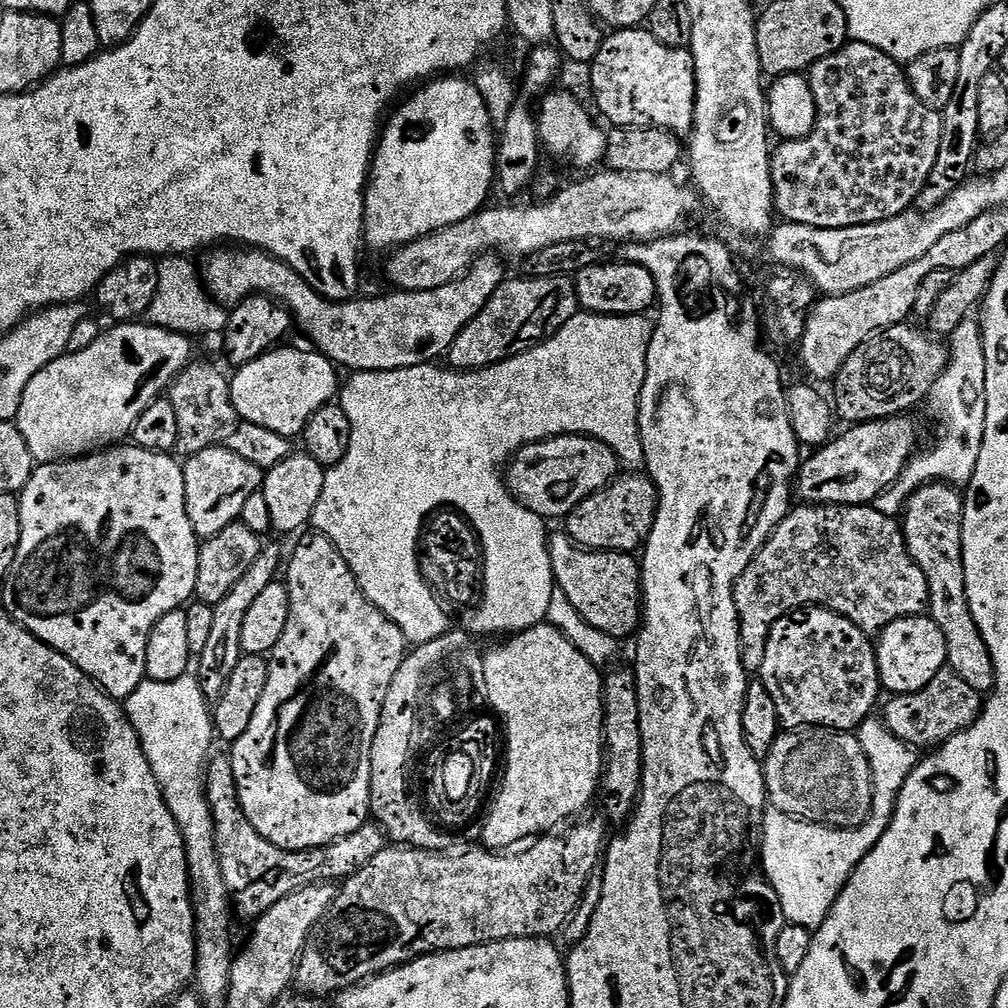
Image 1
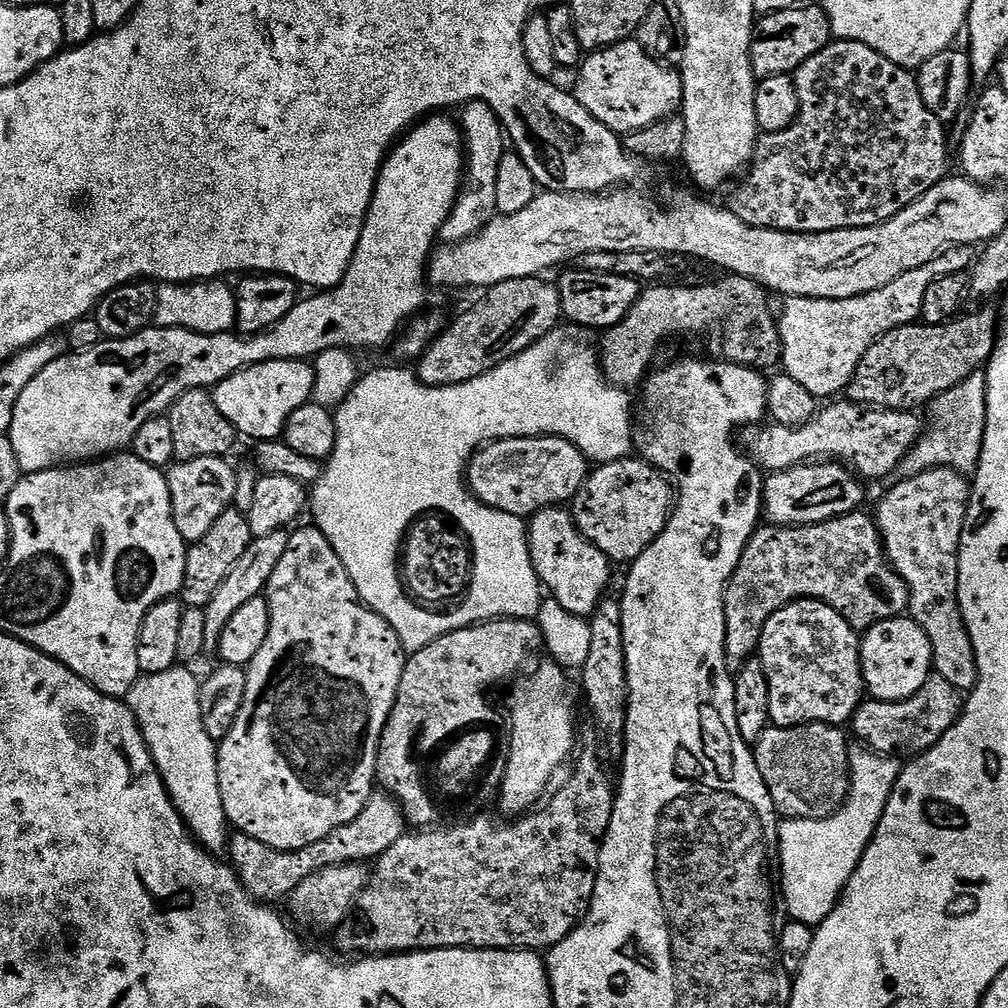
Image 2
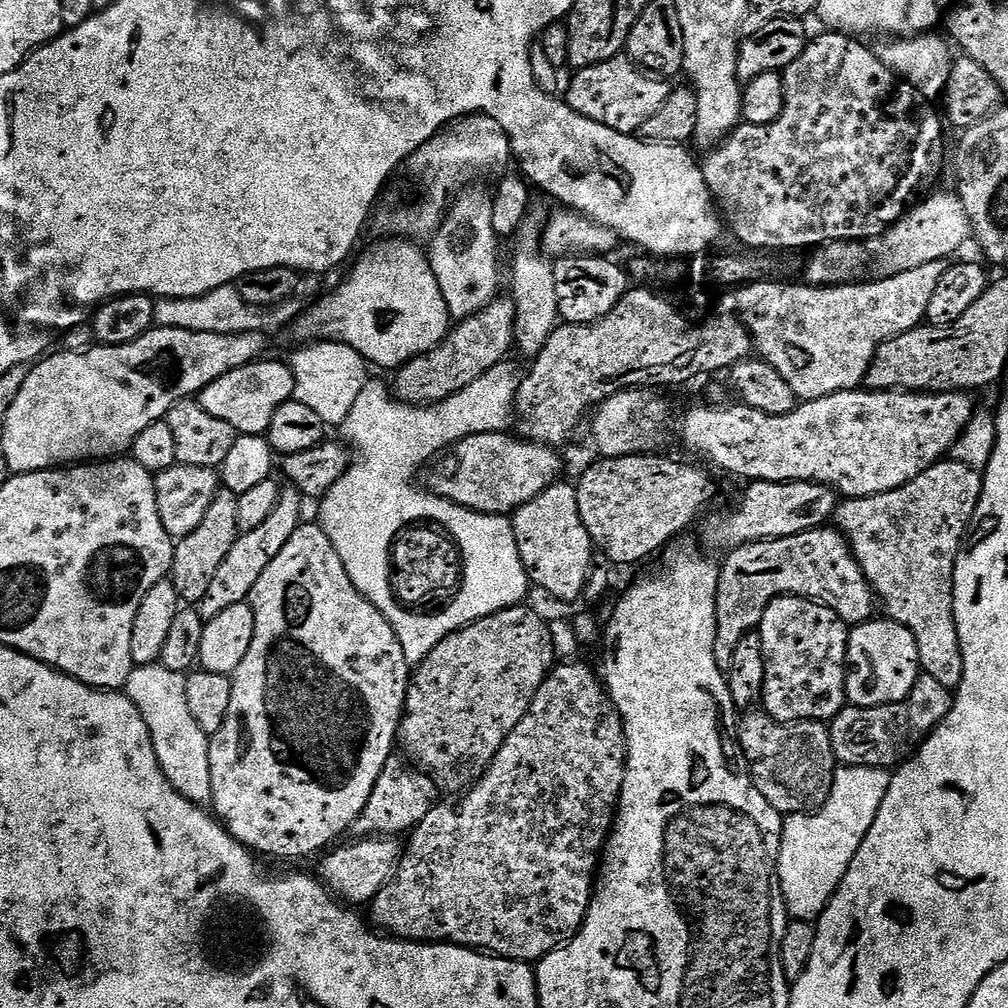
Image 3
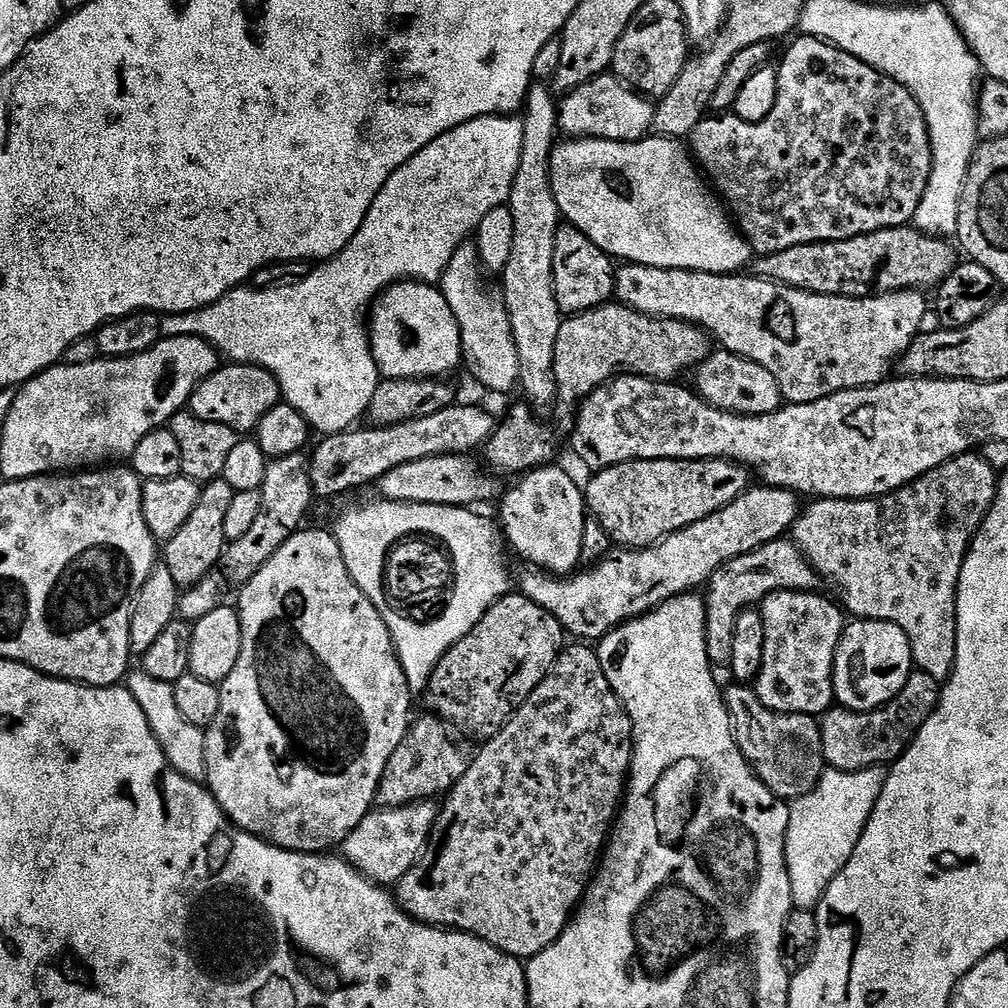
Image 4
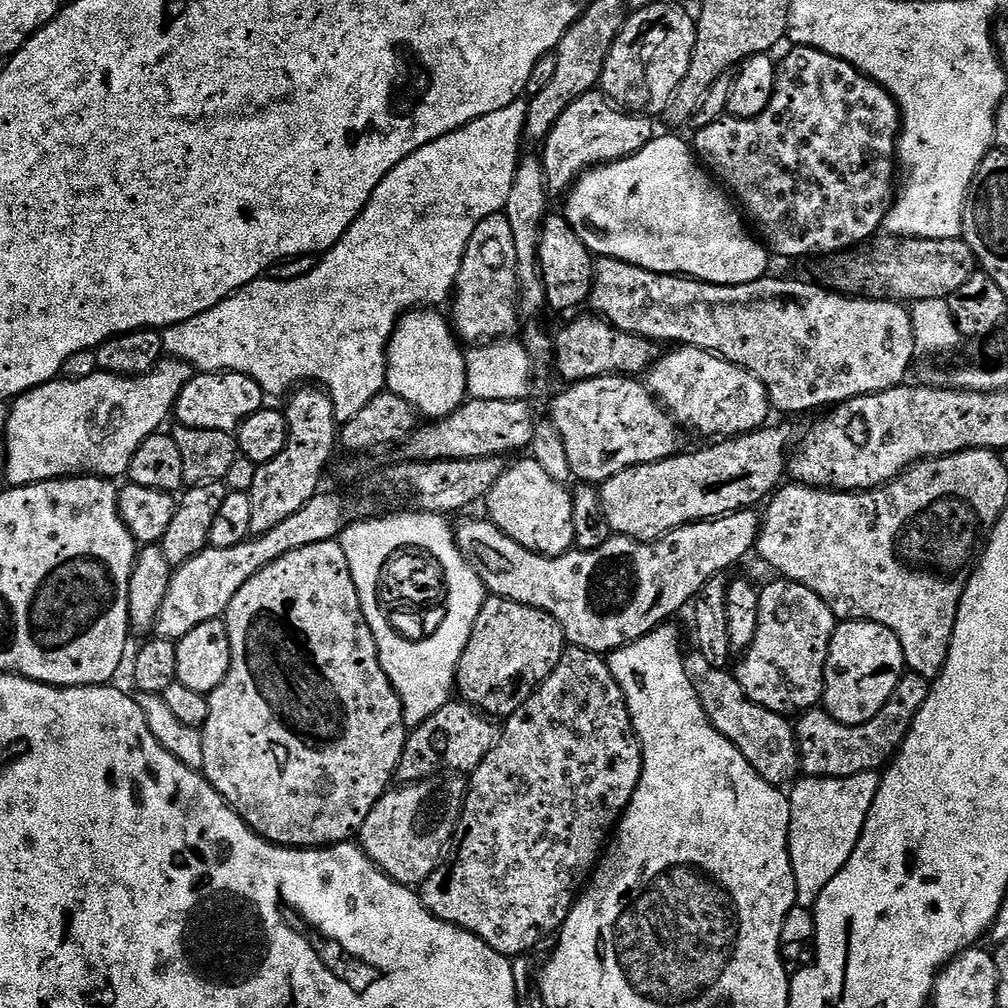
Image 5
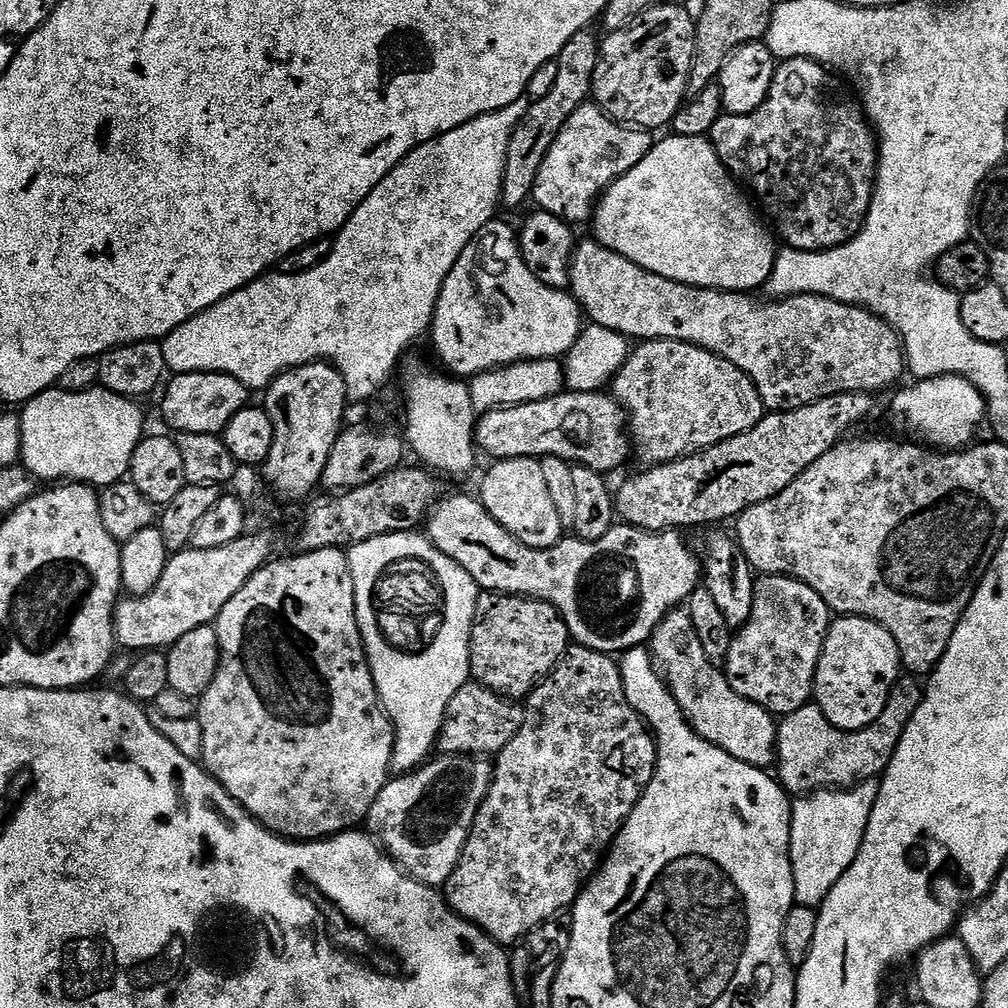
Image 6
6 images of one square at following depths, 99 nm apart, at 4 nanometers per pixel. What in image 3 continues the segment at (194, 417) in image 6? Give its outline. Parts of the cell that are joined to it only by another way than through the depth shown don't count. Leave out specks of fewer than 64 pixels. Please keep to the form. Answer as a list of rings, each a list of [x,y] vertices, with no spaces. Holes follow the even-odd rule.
[[[261,359],[255,364],[247,364],[206,386],[198,393],[198,404],[206,410],[206,414],[214,414],[214,418],[222,418],[230,426],[234,426],[236,433],[242,436],[264,436],[272,425],[276,411],[288,400],[294,397],[296,379],[291,367],[287,363],[279,364],[276,360]]]

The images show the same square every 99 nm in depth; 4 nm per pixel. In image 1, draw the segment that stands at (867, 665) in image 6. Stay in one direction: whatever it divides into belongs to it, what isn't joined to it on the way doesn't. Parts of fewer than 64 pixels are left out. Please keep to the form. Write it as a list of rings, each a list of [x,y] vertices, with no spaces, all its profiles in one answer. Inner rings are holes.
[[[921,614],[919,616],[907,616],[890,622],[878,634],[874,644],[876,650],[876,661],[878,662],[878,674],[880,675],[880,687],[885,693],[901,696],[922,690],[940,672],[945,671],[948,663],[946,654],[946,634],[938,630],[938,622],[932,620],[931,615]]]

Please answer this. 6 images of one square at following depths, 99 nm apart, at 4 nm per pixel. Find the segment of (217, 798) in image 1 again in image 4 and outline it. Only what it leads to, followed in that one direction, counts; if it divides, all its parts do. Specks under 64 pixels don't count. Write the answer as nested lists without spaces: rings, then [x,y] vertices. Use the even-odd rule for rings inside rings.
[[[424,714],[421,720],[413,719],[408,733],[398,742],[394,754],[390,754],[386,770],[382,770],[376,804],[381,808],[401,808],[420,800],[436,800],[451,792],[462,774],[466,774],[470,759],[469,753],[464,753],[452,741],[452,735],[453,729],[435,714]]]

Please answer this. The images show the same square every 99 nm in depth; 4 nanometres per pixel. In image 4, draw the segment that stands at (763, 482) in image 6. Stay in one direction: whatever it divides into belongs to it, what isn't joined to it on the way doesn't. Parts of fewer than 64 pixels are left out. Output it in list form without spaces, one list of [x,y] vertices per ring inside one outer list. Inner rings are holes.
[[[635,460],[595,473],[591,477],[593,480],[583,485],[582,491],[591,519],[602,522],[602,530],[610,534],[613,545],[635,550],[651,548],[678,530],[694,526],[694,522],[702,522],[702,518],[721,512],[748,491],[748,476],[749,469],[732,460]]]

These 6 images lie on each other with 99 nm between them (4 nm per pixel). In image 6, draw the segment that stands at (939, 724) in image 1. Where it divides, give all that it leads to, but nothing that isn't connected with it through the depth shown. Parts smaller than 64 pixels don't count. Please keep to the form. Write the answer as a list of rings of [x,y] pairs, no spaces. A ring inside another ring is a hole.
[[[904,674],[892,687],[882,714],[878,714],[878,718],[874,718],[874,722],[862,730],[838,730],[814,702],[783,717],[776,729],[776,758],[780,768],[778,779],[784,785],[785,792],[807,794],[819,792],[822,788],[861,784],[864,780],[883,776],[923,697],[921,681],[915,675]]]

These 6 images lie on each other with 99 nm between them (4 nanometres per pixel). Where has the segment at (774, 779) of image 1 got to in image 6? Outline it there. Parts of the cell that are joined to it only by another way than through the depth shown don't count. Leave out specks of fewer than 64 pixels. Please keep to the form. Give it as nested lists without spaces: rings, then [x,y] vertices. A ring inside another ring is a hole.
[[[673,610],[662,618],[662,622],[654,630],[650,641],[652,662],[656,665],[656,671],[664,677],[665,684],[674,694],[678,706],[684,711],[688,723],[695,728],[703,740],[716,744],[726,754],[738,758],[738,762],[746,762],[755,768],[771,769],[777,763],[776,758],[776,729],[777,717],[767,712],[762,706],[742,698],[742,694],[735,692],[730,686],[727,675],[717,665],[706,658],[706,650],[702,650],[702,642],[698,639],[698,630],[694,630],[692,619],[687,610]]]

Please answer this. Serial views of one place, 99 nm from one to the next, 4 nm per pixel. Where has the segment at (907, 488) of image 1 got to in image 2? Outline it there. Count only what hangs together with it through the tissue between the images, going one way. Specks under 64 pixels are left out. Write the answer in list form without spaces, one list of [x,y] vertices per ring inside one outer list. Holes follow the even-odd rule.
[[[983,371],[966,378],[958,386],[946,390],[927,409],[926,427],[910,451],[904,456],[894,476],[897,481],[909,480],[919,472],[929,472],[931,468],[952,468],[965,474],[975,473],[980,464],[982,442],[986,430],[986,390],[988,381]]]

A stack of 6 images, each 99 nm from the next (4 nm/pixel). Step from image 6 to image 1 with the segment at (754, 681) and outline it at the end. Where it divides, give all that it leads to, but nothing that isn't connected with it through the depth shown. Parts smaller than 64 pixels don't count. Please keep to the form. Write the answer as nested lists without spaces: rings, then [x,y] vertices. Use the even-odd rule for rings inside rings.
[[[819,606],[791,612],[789,616],[774,622],[758,679],[766,686],[766,690],[770,690],[770,698],[774,698],[774,706],[778,706],[781,725],[788,730],[831,728],[838,732],[852,732],[859,729],[867,716],[873,715],[875,708],[872,707],[876,699],[882,696],[876,650],[869,633],[858,630],[854,622],[839,616],[837,612]]]

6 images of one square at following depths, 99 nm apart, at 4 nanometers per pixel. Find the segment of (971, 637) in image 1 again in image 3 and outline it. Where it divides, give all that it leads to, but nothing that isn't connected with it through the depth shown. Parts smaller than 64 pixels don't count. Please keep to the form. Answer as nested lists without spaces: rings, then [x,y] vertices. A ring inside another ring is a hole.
[[[945,458],[938,464],[931,464],[925,472],[918,474],[918,478],[906,482],[906,486],[902,486],[898,490],[890,490],[886,494],[878,494],[877,496],[857,496],[845,499],[837,507],[834,517],[835,527],[843,532],[844,536],[848,539],[848,544],[852,548],[854,558],[858,562],[858,566],[862,566],[862,574],[868,579],[868,585],[871,586],[873,593],[878,597],[882,608],[888,611],[885,612],[887,619],[898,621],[902,626],[906,626],[906,630],[910,630],[910,634],[914,634],[914,642],[918,642],[918,658],[920,659],[920,667],[923,675],[934,678],[942,686],[953,690],[959,688],[962,682],[962,670],[964,669],[962,646],[960,645],[958,626],[954,618],[954,566],[960,553],[960,545],[964,543],[970,531],[970,525],[974,518],[974,510],[980,501],[983,485],[983,475],[977,469],[966,466],[957,460]]]

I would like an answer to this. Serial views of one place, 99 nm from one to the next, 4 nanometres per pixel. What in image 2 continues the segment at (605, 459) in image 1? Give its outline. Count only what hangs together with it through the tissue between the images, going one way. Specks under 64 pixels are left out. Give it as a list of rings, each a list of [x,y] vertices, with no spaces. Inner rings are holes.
[[[515,436],[512,440],[493,440],[492,443],[484,445],[484,447],[472,457],[472,461],[468,463],[468,470],[466,473],[468,489],[477,500],[481,500],[486,506],[497,508],[499,512],[514,514],[521,518],[531,518],[544,508],[567,505],[576,497],[578,490],[582,486],[582,482],[587,478],[590,471],[590,460],[586,455],[585,449],[583,452],[576,444],[579,443],[573,442],[571,439],[562,436]]]

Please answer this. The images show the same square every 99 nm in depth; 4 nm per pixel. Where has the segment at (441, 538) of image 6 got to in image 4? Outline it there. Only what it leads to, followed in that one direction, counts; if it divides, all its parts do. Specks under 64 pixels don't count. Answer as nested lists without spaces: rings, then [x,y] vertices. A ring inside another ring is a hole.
[[[749,487],[747,492],[743,492],[721,512],[702,518],[702,522],[694,522],[694,526],[678,530],[674,535],[661,540],[659,544],[653,544],[651,548],[629,550],[617,547],[591,570],[577,571],[567,578],[553,576],[543,570],[528,570],[520,580],[519,591],[526,598],[530,598],[530,602],[542,606],[542,610],[558,617],[569,637],[580,642],[599,642],[619,624],[624,624],[636,616],[644,616],[647,612],[653,612],[662,602],[684,592],[699,589],[699,584],[700,587],[707,585],[708,579],[726,562],[747,552],[754,552],[764,544],[787,537],[796,522],[796,517],[802,511],[797,493],[786,488],[759,487]]]

